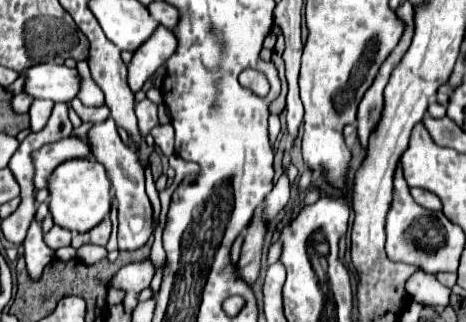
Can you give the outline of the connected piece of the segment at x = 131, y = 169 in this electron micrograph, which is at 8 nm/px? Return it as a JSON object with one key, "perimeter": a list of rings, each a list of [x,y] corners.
{"perimeter":[[[109,117],[107,121],[93,125],[93,129],[87,133],[87,139],[91,143],[93,157],[105,165],[107,175],[113,183],[115,197],[117,197],[117,209],[119,209],[119,249],[121,251],[135,251],[143,247],[149,237],[153,235],[153,207],[145,193],[145,169],[139,163],[139,157],[133,149],[123,145],[115,121]]]}

